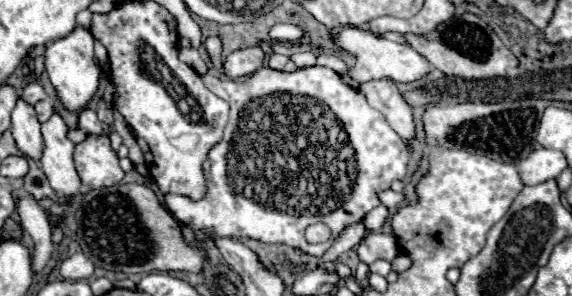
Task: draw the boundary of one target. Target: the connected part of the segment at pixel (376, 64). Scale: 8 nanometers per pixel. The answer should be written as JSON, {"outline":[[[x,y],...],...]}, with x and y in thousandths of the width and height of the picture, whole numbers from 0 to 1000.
{"outline":[[[601,91],[601,98],[587,105],[587,118],[580,118],[580,139],[591,166],[622,193],[622,233],[629,233],[629,247],[619,247],[619,267],[626,280],[668,267],[668,260],[685,267],[692,280],[713,280],[713,274],[727,274],[727,267],[741,260],[755,233],[755,220],[720,159],[678,139],[668,118],[657,118],[657,111],[629,98],[629,91]]]}

